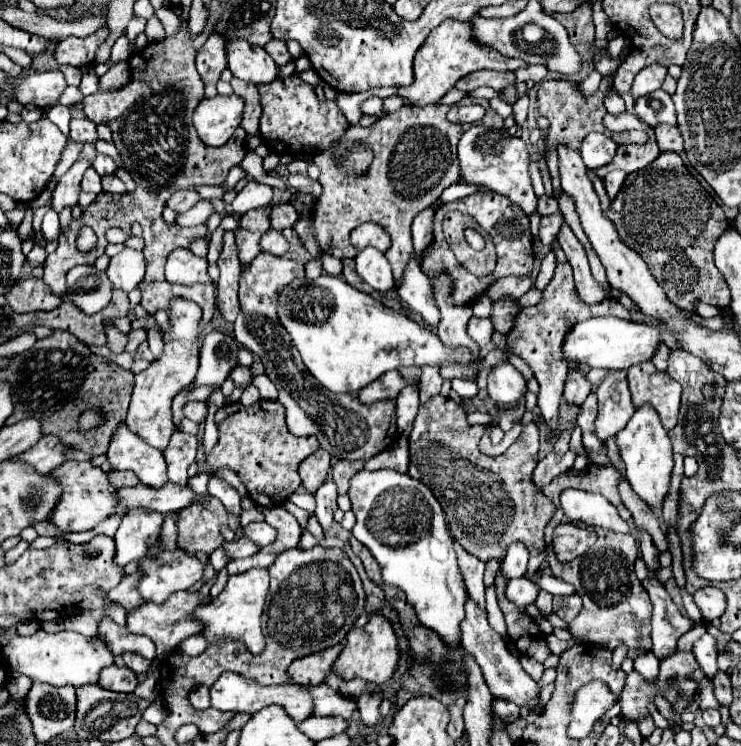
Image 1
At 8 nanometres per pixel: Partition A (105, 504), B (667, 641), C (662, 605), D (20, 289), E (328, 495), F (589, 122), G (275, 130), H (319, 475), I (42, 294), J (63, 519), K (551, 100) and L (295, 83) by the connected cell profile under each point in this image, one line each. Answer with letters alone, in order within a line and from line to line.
A J
B C
D I
E
F K
G L
H

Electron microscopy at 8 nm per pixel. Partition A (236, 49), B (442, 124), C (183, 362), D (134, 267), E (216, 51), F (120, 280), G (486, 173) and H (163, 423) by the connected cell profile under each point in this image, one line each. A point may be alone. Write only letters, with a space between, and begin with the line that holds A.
A
B
C H
D F
E
G

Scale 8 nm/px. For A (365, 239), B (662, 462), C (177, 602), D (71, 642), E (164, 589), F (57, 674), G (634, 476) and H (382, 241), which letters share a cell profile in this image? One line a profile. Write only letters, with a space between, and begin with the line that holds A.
A H
B G
C
D F
E

